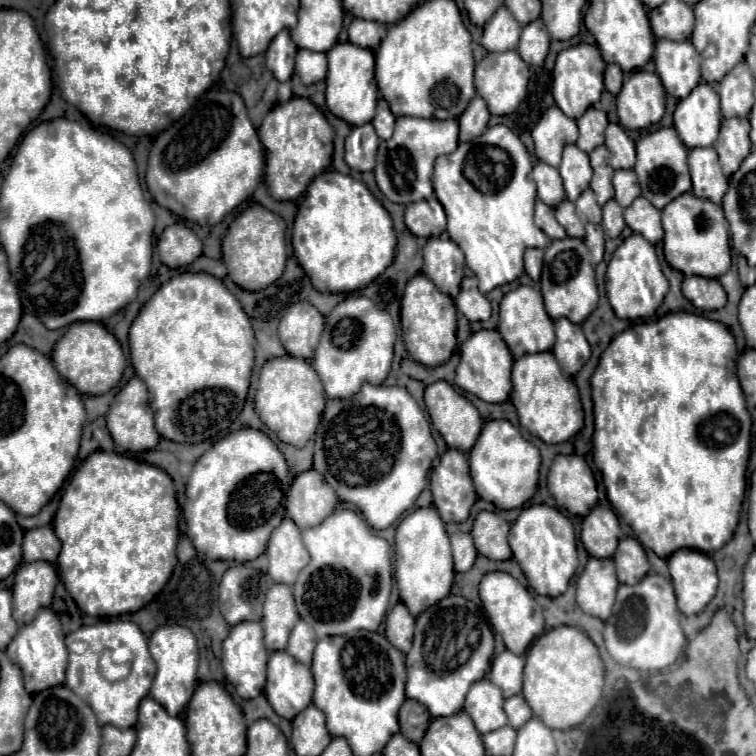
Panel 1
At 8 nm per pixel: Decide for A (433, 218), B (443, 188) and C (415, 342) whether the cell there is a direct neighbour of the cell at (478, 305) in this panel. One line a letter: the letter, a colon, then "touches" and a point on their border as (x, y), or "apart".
A: apart
B: touches (477, 284)
C: touches (455, 305)

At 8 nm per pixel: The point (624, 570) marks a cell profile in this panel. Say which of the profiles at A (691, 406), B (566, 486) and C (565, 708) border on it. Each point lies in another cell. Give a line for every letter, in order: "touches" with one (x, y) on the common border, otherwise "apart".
A: touches (639, 542)
B: apart
C: apart

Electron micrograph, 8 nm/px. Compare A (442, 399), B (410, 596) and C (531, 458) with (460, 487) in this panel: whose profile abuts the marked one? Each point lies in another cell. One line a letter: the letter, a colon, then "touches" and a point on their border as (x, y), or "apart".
A: touches (458, 450)
B: touches (439, 515)
C: touches (471, 476)

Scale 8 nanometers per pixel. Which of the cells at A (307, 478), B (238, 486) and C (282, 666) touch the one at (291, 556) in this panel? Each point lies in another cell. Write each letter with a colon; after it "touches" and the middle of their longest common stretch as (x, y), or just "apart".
A: touches (293, 521)
B: touches (271, 532)
C: apart

